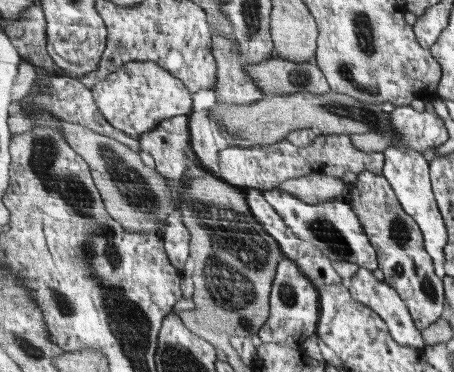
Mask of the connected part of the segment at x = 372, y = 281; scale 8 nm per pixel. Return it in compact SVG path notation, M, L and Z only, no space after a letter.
M361 267L361 270L358 270L357 274L351 278L349 281L349 290L351 290L353 298L356 298L359 302L365 303L365 306L377 311L377 314L380 314L381 318L384 318L385 322L388 323L392 337L398 343L401 343L401 346L408 346L414 349L426 349L427 342L425 342L425 336L417 328L417 324L405 300L401 298L401 295L395 287L386 283L384 280L377 280L371 272L372 270Z

